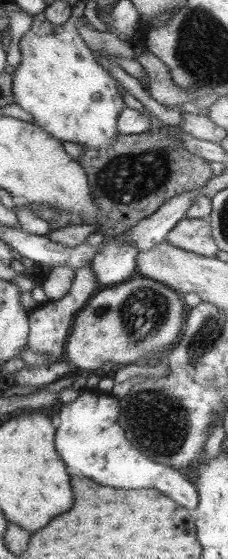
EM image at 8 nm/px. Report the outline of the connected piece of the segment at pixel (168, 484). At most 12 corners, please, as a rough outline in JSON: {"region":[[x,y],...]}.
{"region":[[83,389],[60,409],[55,446],[70,472],[160,491],[194,512],[197,487],[138,451],[119,400]]}

